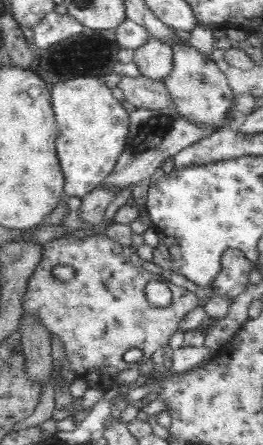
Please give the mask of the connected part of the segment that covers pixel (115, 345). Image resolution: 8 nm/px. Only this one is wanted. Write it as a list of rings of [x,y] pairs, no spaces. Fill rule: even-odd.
[[[105,233],[80,238],[72,235],[56,237],[42,246],[39,262],[27,283],[27,292],[23,299],[23,314],[32,314],[32,316],[40,318],[49,333],[56,335],[62,341],[66,357],[63,359],[61,367],[70,369],[77,378],[87,381],[90,387],[100,389],[109,395],[119,386],[116,381],[118,373],[124,369],[148,363],[158,349],[168,345],[170,337],[178,329],[180,320],[187,313],[199,307],[196,294],[186,287],[166,280],[160,273],[144,269],[142,262],[140,256],[134,253],[130,247],[121,245]],[[54,267],[72,267],[74,275],[70,279],[60,280],[54,274]],[[151,280],[166,283],[171,289],[170,305],[156,307],[148,301],[144,289]],[[128,349],[140,349],[142,359],[137,363],[126,362],[122,357]]]

